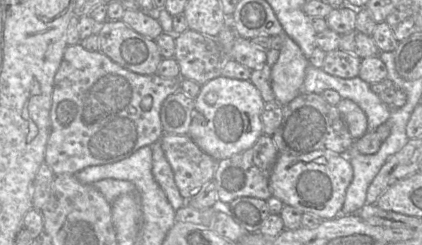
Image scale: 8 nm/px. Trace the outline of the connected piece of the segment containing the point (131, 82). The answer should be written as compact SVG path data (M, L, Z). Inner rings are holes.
M81 44L68 45L65 49L62 62L57 70L54 77L54 88L52 94L52 105L50 109L50 135L47 141L47 146L45 150L45 162L51 168L55 175L59 174L76 174L79 171L85 169L89 166L103 165L113 163L122 160L131 154L133 154L138 149L146 146L152 145L154 142L161 139L163 136L163 128L160 119L160 110L164 100L171 94L181 90L181 77L179 78L164 78L158 74L152 75L141 75L129 71L114 61L112 61L108 56L106 56L101 51L88 51ZM144 97L152 97L152 105L149 110L143 110L141 107L141 101Z

